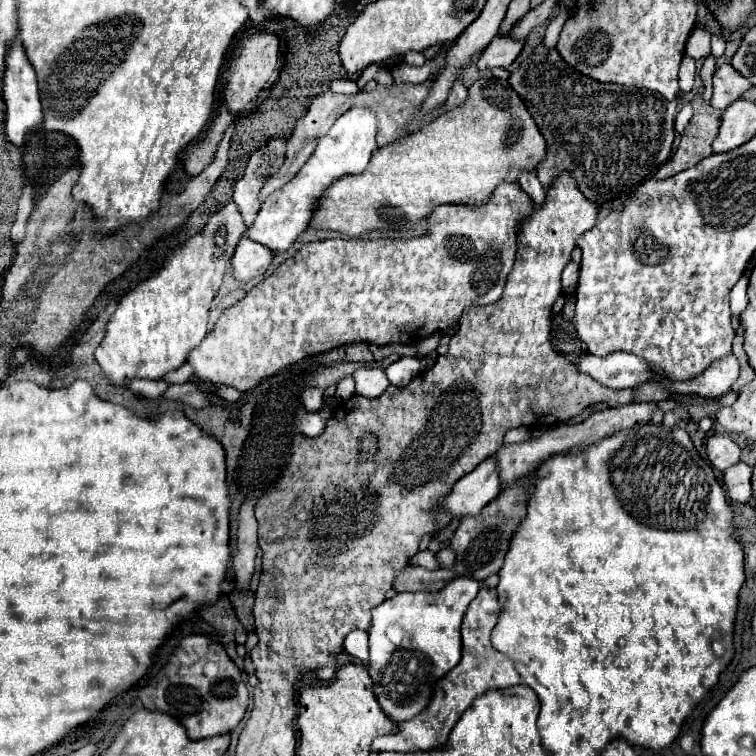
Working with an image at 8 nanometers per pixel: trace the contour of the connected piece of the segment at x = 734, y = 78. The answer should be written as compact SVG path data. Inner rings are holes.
M720 64L714 72L714 96L710 104L718 110L724 110L750 88L752 82L736 72L732 64Z

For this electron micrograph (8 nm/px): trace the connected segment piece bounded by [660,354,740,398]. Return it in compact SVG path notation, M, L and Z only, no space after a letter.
M728 354L724 358L714 360L708 366L708 370L704 370L704 374L696 376L696 380L676 382L676 384L662 380L660 386L670 388L672 392L678 392L678 394L692 394L692 396L702 396L702 398L720 398L732 388L738 374L740 374L740 364L738 364L734 354Z

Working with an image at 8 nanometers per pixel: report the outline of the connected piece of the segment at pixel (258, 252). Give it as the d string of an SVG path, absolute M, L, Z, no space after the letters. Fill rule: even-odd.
M242 238L232 256L232 274L236 280L244 282L258 278L268 270L274 256L276 254L264 244L258 244L250 238Z

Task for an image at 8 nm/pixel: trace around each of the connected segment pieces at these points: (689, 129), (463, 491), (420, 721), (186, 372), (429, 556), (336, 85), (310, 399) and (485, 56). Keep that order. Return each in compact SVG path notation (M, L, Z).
M704 112L694 114L682 134L678 150L672 154L670 160L664 162L656 178L660 180L670 178L686 168L692 168L700 160L708 158L712 154L712 140L716 138L718 128L720 128L720 116L704 114Z
M490 456L454 484L452 492L442 500L442 508L454 518L480 514L480 510L500 492L500 468L494 456Z
M480 584L478 596L472 600L472 604L468 606L464 620L462 620L462 660L458 662L456 668L452 668L434 688L432 700L428 704L428 708L424 708L424 712L420 712L420 716L414 716L410 720L404 720L398 724L398 732L392 736L378 736L372 742L372 750L374 752L384 752L384 750L392 750L392 752L428 752L428 750L436 750L442 748L448 742L448 736L454 728L454 724L460 720L460 716L464 714L464 710L484 692L494 690L494 688L510 688L516 684L522 684L520 674L514 668L514 662L510 658L506 658L504 654L500 654L492 644L490 644L490 632L496 626L498 618L500 618L500 602L498 602L498 592L496 588L486 588L484 584Z
M184 364L182 368L178 368L178 370L170 372L170 374L166 374L164 380L168 380L170 384L184 384L184 382L188 382L188 380L194 376L192 370L194 370L194 368L192 368L190 364Z
M430 550L418 552L418 554L410 560L410 564L422 566L422 568L428 568L428 570L438 570L438 568L440 568L440 564L438 564L438 560L436 560L436 554L430 552Z
M334 80L330 88L332 88L332 92L336 92L336 94L356 94L356 92L360 90L354 80Z
M306 388L300 394L300 402L304 404L304 408L308 412L318 412L320 406L322 406L322 396L324 396L324 392L320 392L318 388Z
M498 36L490 42L490 46L480 54L480 58L476 58L476 68L484 70L484 68L508 68L518 54L524 48L524 40L500 40Z

